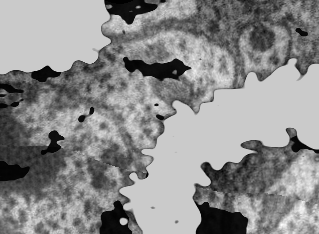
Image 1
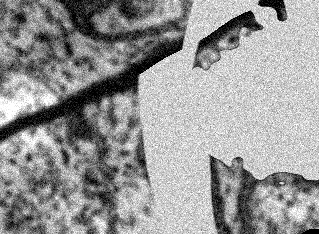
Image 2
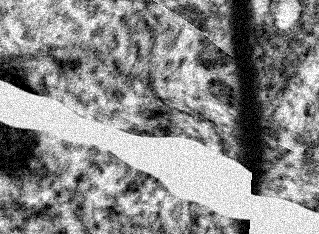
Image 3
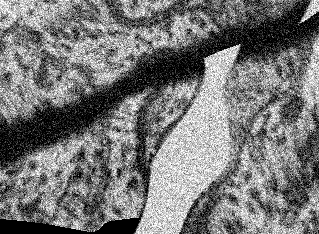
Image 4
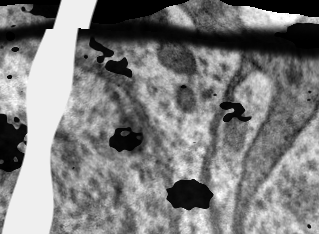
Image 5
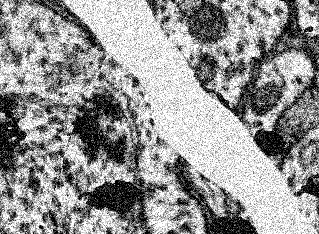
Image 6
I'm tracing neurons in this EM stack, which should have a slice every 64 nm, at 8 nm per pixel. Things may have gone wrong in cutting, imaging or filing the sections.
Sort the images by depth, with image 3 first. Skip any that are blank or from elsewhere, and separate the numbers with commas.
3, 4, 6, 2, 5, 1

